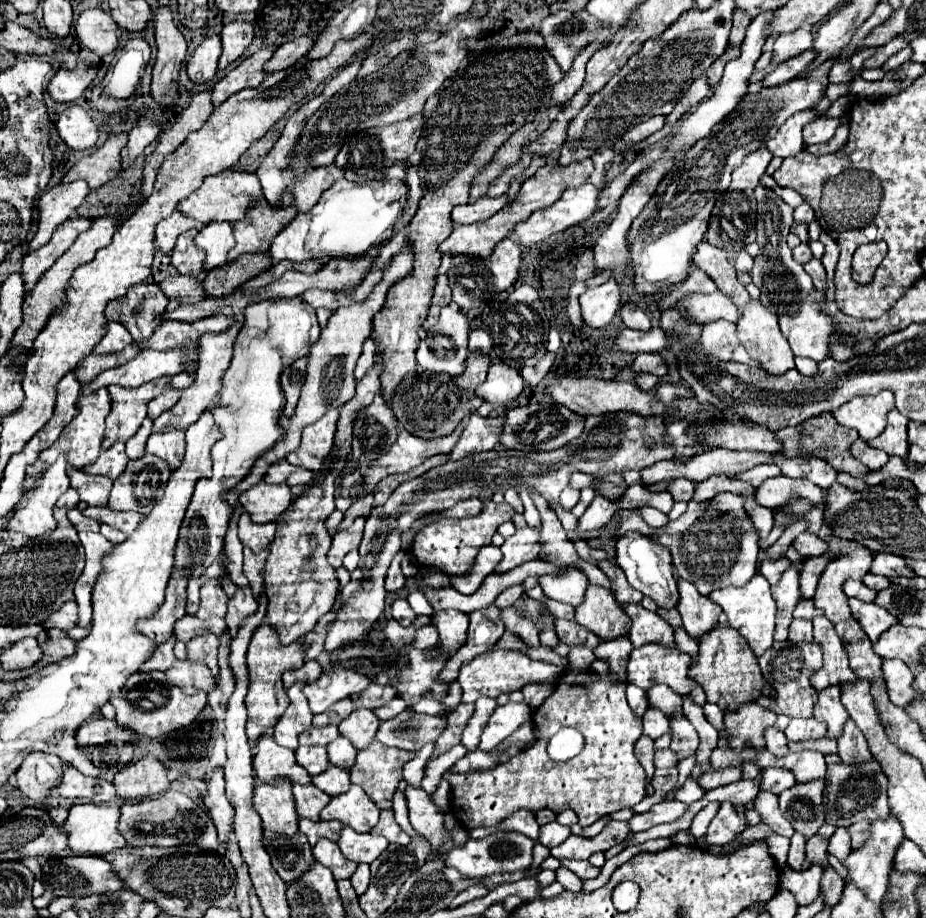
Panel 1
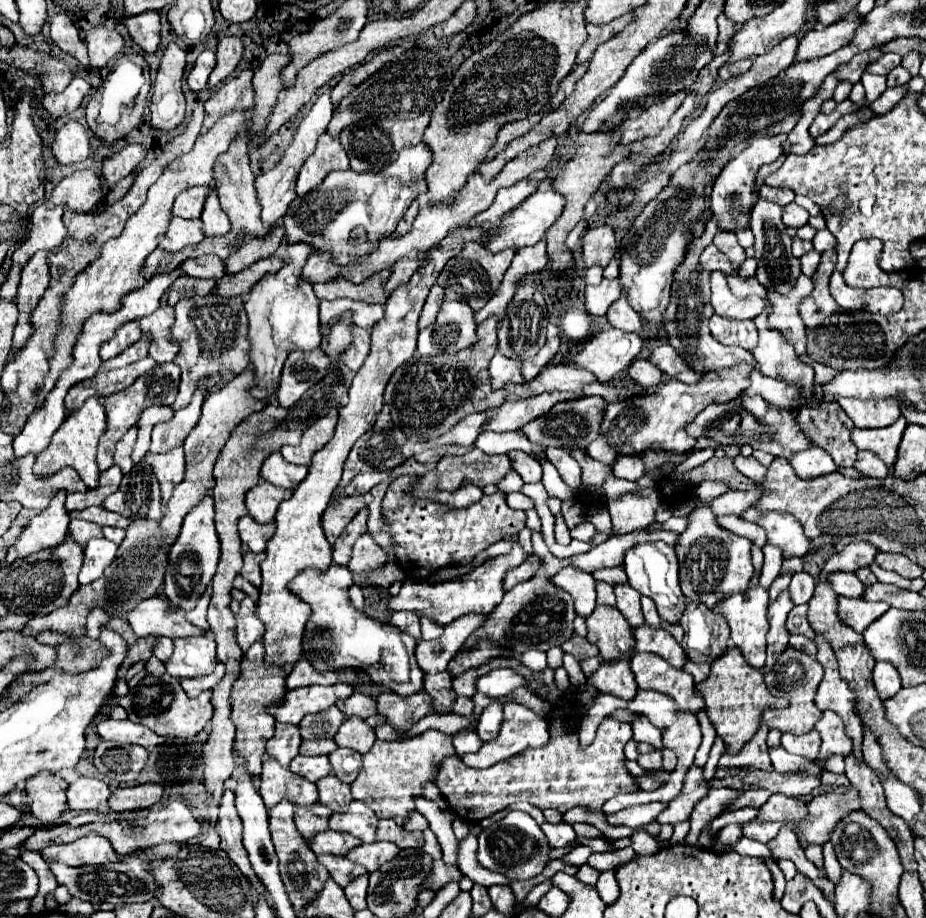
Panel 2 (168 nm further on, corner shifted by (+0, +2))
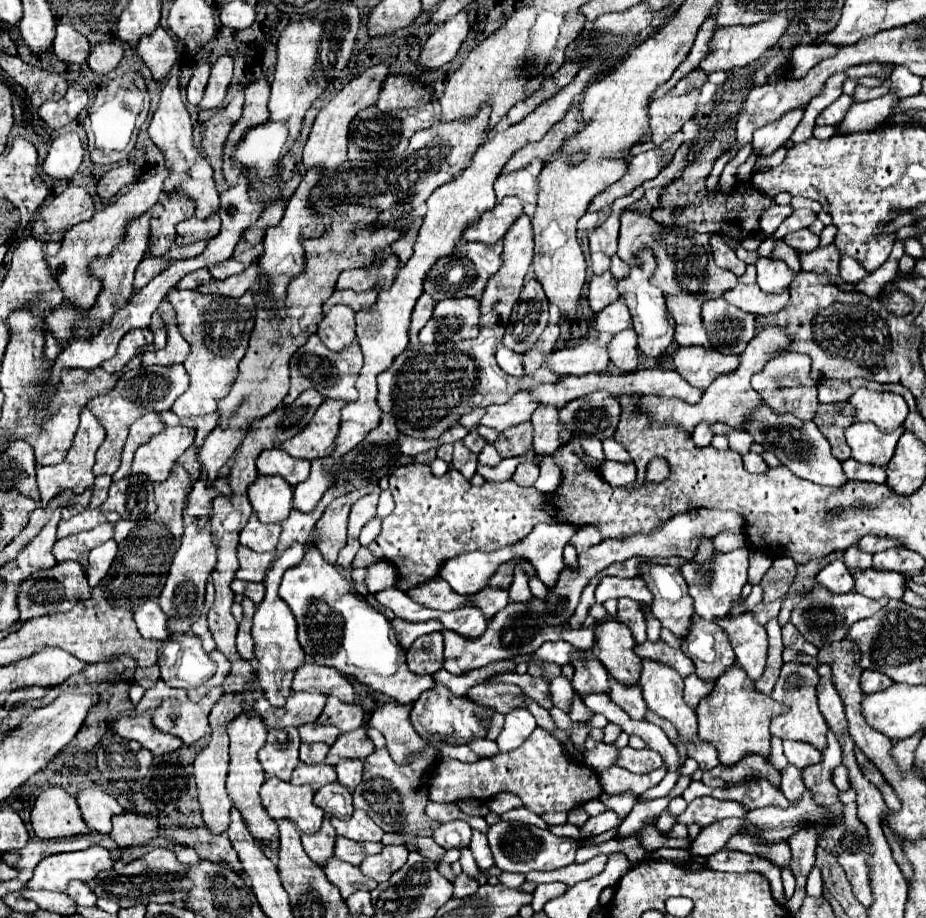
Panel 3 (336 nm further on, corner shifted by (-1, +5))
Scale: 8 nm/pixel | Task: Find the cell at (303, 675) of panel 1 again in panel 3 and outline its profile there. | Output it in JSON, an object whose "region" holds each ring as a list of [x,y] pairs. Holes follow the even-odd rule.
{"region":[[[304,663],[300,669],[296,669],[292,689],[322,691],[328,695],[336,695],[340,701],[354,701],[354,687],[350,685],[350,681],[344,675],[340,675],[340,671],[316,663]]]}

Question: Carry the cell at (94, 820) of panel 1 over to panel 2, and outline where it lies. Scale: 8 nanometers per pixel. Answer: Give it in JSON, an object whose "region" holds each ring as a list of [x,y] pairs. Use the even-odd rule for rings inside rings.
{"region":[[[89,834],[83,840],[77,840],[73,844],[59,844],[49,846],[41,852],[45,862],[63,862],[67,866],[85,866],[85,864],[107,864],[117,862],[119,856],[111,848],[109,840],[103,840],[97,834]]]}

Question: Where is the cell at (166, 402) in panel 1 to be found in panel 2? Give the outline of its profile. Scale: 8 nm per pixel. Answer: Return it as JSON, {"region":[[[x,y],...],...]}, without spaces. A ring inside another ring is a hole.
{"region":[[[217,294],[207,296],[193,296],[183,298],[179,304],[175,304],[177,320],[173,326],[173,340],[179,346],[179,352],[175,356],[175,364],[181,366],[181,384],[175,404],[171,405],[174,411],[185,408],[191,402],[191,396],[195,394],[195,388],[207,380],[207,376],[213,376],[219,372],[219,368],[231,368],[231,372],[241,374],[249,360],[249,340],[247,340],[247,314],[243,308],[243,300],[237,298],[223,298]]]}

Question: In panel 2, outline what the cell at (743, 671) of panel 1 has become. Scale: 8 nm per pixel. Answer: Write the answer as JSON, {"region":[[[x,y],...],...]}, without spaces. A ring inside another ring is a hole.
{"region":[[[729,648],[723,656],[719,656],[711,664],[711,676],[697,684],[695,690],[703,696],[709,722],[715,726],[717,736],[725,742],[725,750],[729,754],[737,754],[747,744],[747,740],[755,736],[761,724],[761,716],[767,708],[787,708],[787,700],[773,698],[769,694],[763,682],[763,674],[751,668],[737,648]]]}

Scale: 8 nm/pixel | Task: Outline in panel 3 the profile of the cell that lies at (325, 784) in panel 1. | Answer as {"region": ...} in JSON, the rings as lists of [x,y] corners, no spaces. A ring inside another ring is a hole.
{"region":[[[338,781],[324,785],[322,789],[316,791],[314,803],[326,811],[330,817],[350,817],[354,807],[352,807],[352,793],[348,787],[340,785]]]}

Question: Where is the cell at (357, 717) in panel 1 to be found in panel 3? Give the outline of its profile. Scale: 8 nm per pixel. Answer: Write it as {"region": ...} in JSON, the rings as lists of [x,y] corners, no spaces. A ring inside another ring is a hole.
{"region":[[[366,727],[354,729],[350,733],[342,733],[338,735],[336,743],[330,747],[326,763],[334,765],[340,757],[354,757],[354,759],[364,759],[368,757],[368,753],[374,751],[374,743],[372,739],[366,735]]]}

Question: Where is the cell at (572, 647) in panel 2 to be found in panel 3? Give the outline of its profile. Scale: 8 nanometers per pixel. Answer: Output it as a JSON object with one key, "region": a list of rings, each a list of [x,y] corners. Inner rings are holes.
{"region":[[[578,651],[580,657],[572,659],[574,667],[574,677],[572,685],[574,689],[584,697],[588,693],[608,693],[608,671],[600,661],[590,653],[590,651]]]}

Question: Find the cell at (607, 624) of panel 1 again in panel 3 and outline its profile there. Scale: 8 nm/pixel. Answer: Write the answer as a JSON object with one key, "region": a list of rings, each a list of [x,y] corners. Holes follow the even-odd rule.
{"region":[[[606,617],[596,625],[592,653],[602,661],[608,673],[624,685],[638,683],[642,659],[634,653],[634,637],[626,623]]]}

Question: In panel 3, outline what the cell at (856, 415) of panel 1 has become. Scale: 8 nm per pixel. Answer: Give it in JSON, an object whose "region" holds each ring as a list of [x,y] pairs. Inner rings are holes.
{"region":[[[858,389],[850,397],[850,405],[856,409],[858,421],[872,421],[884,431],[892,431],[904,423],[908,415],[906,401],[896,393],[876,393],[870,389]]]}

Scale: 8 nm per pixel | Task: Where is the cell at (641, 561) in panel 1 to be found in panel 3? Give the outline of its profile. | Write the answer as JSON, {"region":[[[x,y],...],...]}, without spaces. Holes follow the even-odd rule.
{"region":[[[642,561],[640,577],[654,595],[654,617],[660,619],[662,627],[670,629],[678,637],[684,637],[684,633],[688,633],[688,625],[692,623],[694,609],[680,569]]]}

